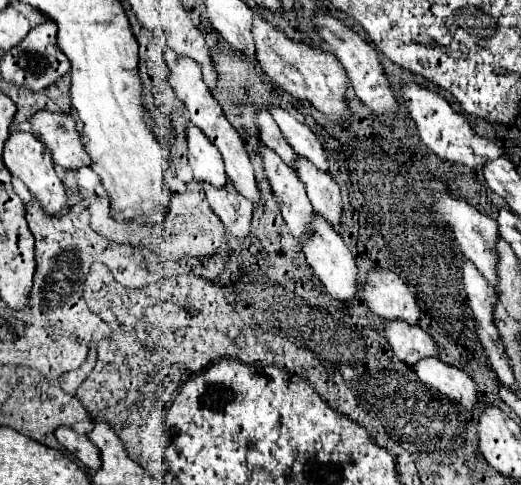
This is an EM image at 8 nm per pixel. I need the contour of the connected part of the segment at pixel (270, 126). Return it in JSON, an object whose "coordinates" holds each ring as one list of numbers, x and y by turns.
{"coordinates":[[260,112,260,114,256,116,256,124,258,124,258,128,260,128,260,140,262,140,270,150,278,152,280,158,282,158,286,164,290,164,290,168,294,168,292,164,294,164,294,160,296,160,298,154,296,154,294,148,286,142,286,138,282,136,278,124,276,124,274,118,270,116,270,112]]}

